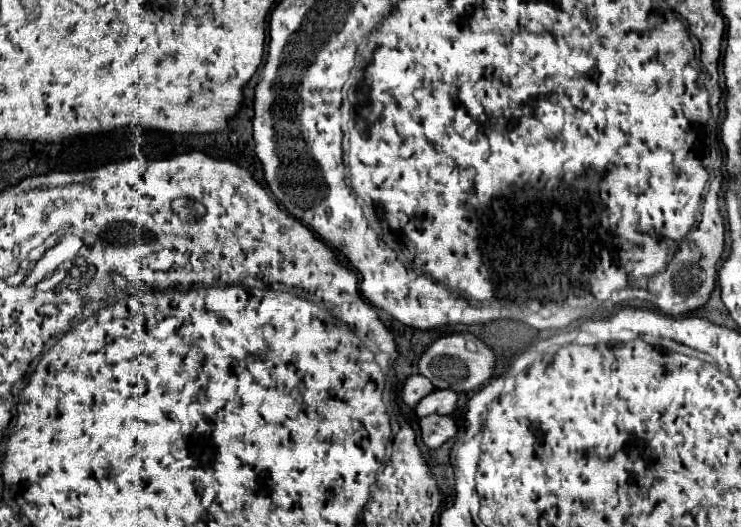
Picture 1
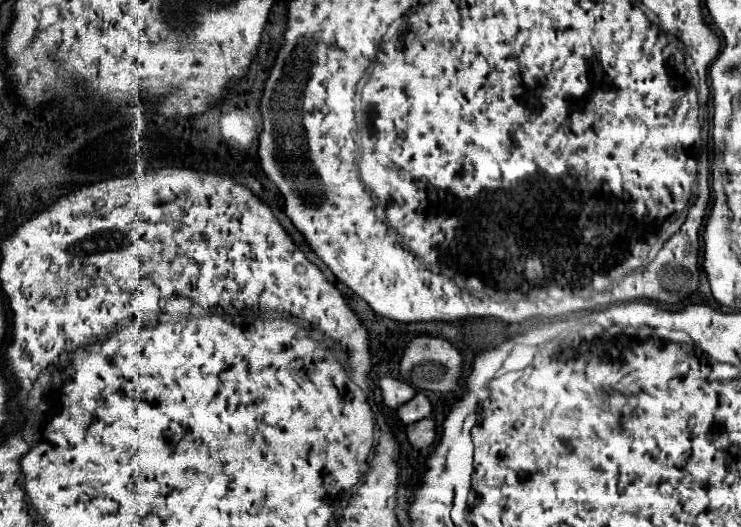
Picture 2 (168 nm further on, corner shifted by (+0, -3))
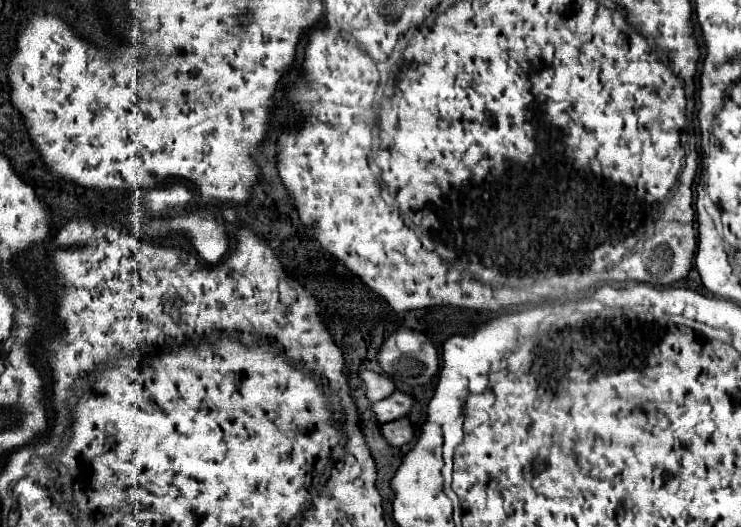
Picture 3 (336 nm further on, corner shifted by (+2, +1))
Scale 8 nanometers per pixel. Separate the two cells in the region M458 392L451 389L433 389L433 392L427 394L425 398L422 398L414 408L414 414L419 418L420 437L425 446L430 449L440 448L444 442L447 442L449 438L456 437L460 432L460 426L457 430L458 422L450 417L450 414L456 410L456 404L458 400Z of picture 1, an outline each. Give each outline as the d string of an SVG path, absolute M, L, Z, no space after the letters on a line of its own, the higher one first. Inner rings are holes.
M433 389L414 406L414 414L419 419L436 413L451 414L456 410L458 395L451 389Z
M431 414L429 416L425 416L424 418L419 419L419 428L420 431L420 437L422 442L425 444L425 446L429 447L430 449L437 449L440 448L441 445L444 444L444 442L447 442L449 438L456 437L457 434L460 432L460 426L457 430L458 422L454 420L453 417L450 417L450 414Z

